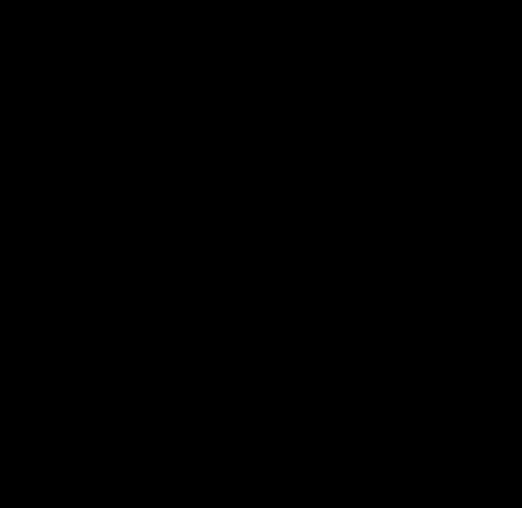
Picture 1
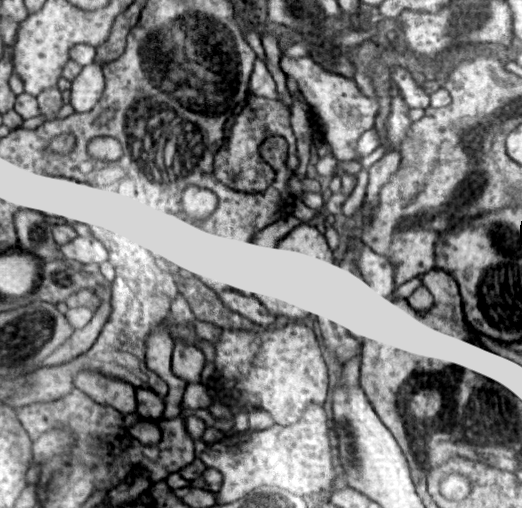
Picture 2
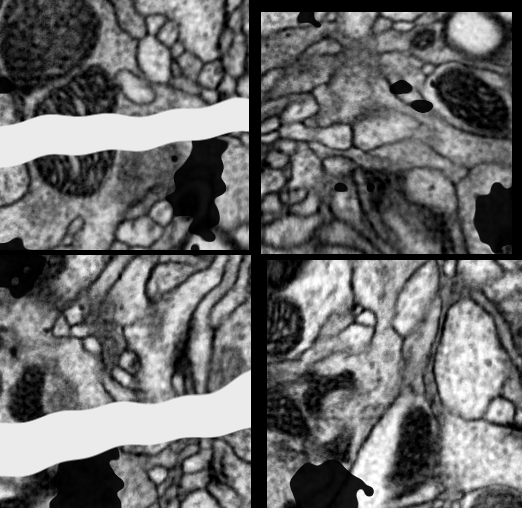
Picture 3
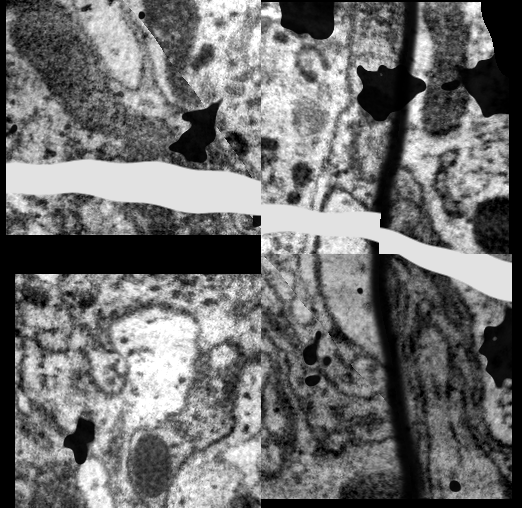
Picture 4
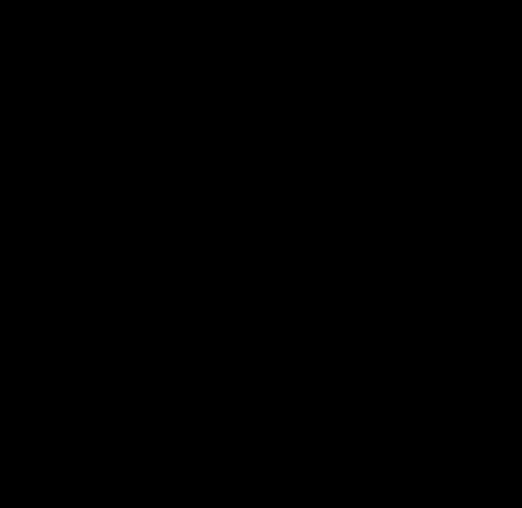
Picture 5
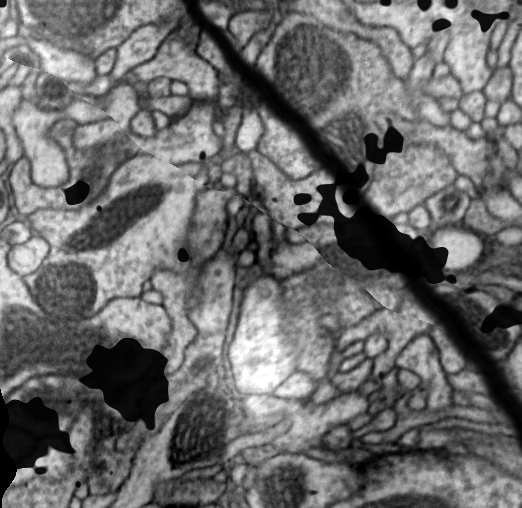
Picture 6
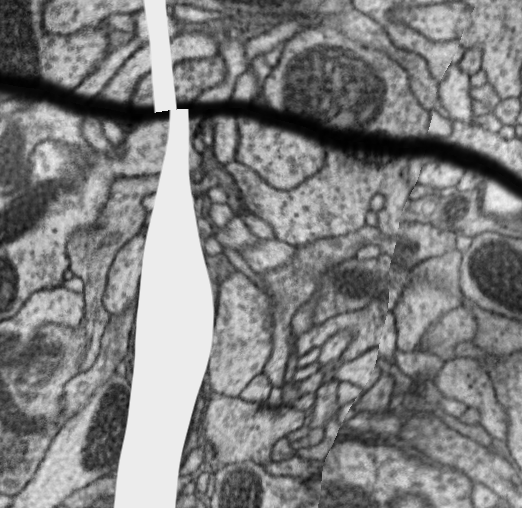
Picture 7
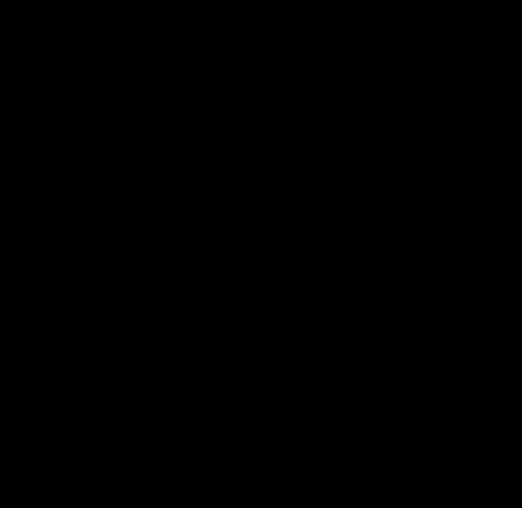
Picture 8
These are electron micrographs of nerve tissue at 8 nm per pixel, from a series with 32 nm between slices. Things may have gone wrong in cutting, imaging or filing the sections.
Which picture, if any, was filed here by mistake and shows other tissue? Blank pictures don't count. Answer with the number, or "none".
4

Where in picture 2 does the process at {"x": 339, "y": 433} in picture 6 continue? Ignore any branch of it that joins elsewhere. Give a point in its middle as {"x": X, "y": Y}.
{"x": 210, "y": 480}

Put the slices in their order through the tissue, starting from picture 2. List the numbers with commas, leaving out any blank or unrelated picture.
2, 3, 7, 6

